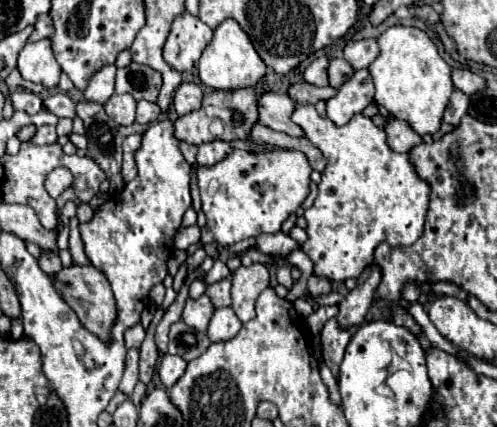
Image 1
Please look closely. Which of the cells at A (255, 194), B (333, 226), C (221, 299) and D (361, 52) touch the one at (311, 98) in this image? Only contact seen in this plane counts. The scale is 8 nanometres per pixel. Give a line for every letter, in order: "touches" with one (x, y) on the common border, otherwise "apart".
A: apart
B: touches (305, 104)
C: apart
D: apart

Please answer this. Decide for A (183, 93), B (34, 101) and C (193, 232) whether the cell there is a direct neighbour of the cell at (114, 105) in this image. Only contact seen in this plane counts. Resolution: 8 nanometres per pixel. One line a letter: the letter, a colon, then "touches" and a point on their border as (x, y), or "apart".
A: apart
B: apart
C: apart

